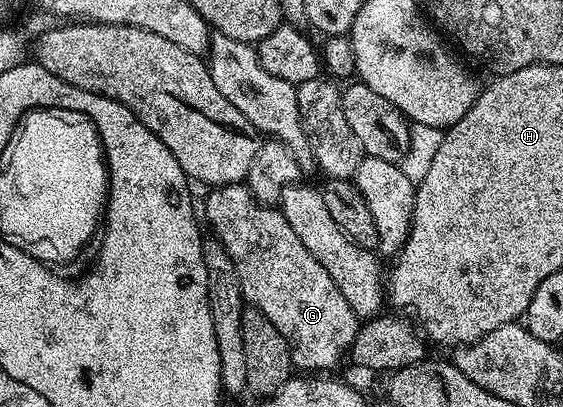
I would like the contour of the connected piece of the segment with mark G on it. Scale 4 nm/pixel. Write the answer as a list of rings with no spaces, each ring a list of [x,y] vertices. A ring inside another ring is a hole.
[[[245,182],[241,183],[225,183],[223,187],[213,188],[209,192],[210,196],[206,199],[206,219],[210,222],[213,238],[222,244],[222,248],[228,253],[228,257],[232,261],[232,265],[236,269],[236,277],[240,277],[240,289],[242,290],[242,298],[249,306],[258,307],[264,313],[264,317],[268,317],[268,321],[272,321],[272,325],[276,325],[276,329],[280,329],[280,333],[284,337],[284,341],[290,350],[290,362],[295,368],[303,367],[304,370],[310,371],[306,373],[326,373],[329,367],[337,365],[341,359],[347,358],[352,341],[356,337],[360,326],[359,316],[354,314],[352,308],[348,305],[348,301],[344,301],[344,293],[340,293],[340,289],[336,289],[336,281],[332,281],[332,277],[328,277],[328,269],[324,269],[324,265],[320,265],[320,261],[316,261],[316,257],[312,257],[312,253],[308,253],[308,249],[304,249],[304,244],[300,242],[300,237],[296,237],[296,233],[292,230],[292,225],[288,225],[288,221],[282,216],[281,210],[277,206],[258,203],[256,197],[250,192]]]

